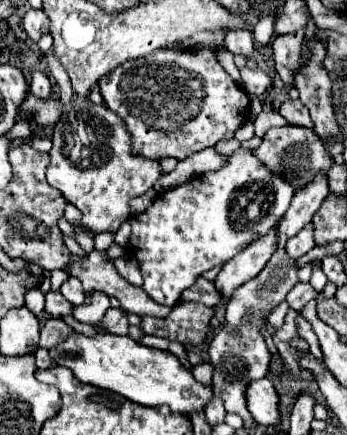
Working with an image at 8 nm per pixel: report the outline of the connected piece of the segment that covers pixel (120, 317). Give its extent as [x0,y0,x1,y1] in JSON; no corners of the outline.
[94,308,128,336]

